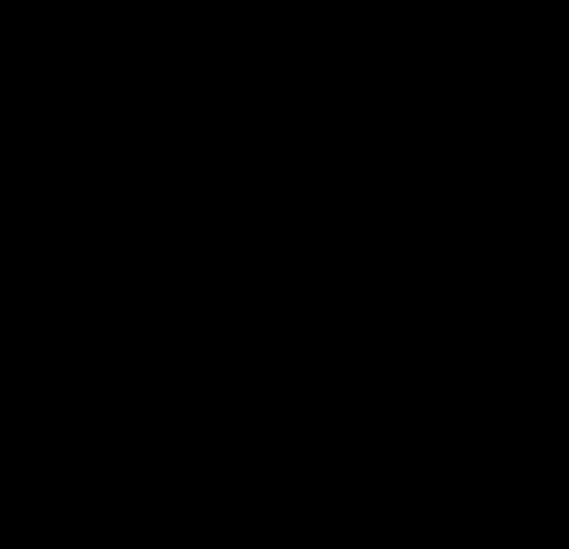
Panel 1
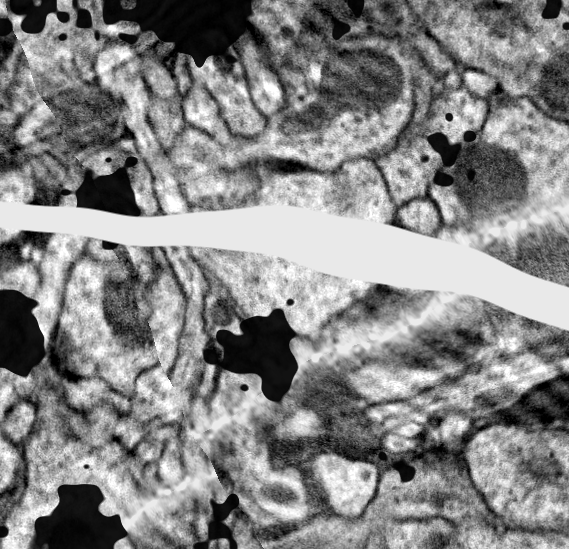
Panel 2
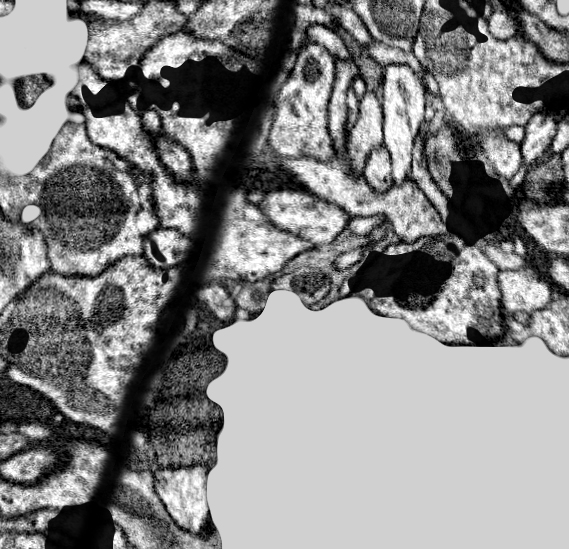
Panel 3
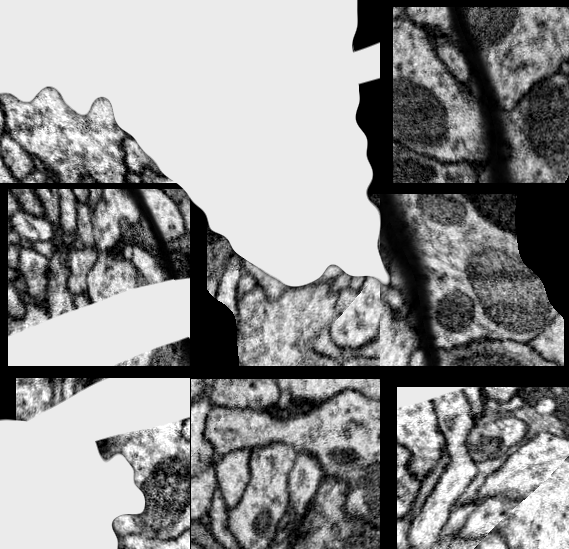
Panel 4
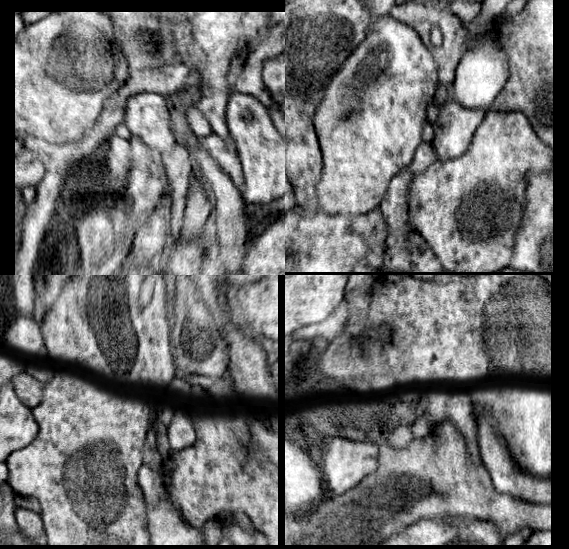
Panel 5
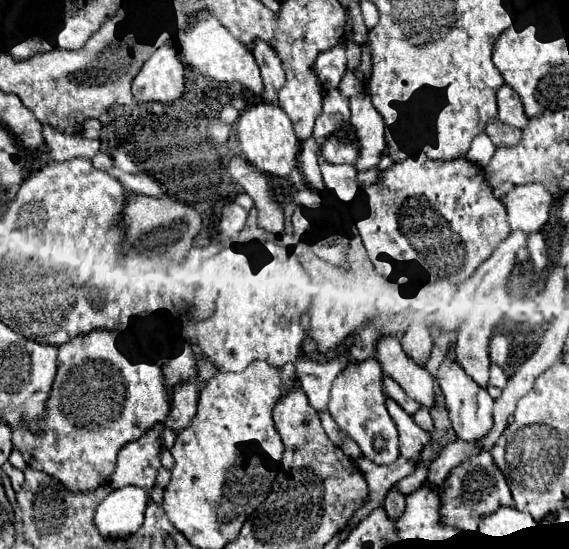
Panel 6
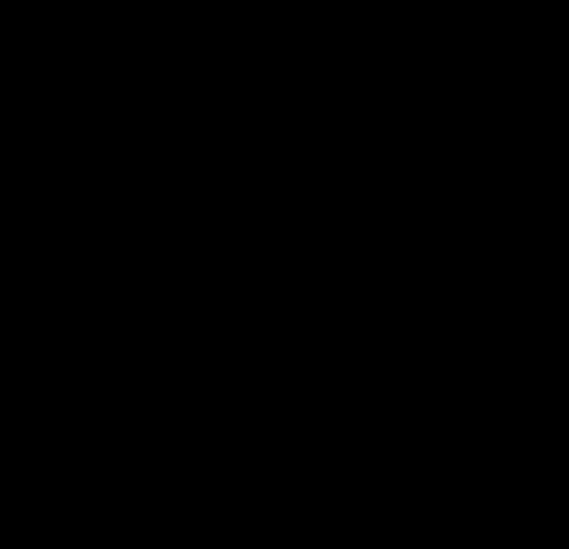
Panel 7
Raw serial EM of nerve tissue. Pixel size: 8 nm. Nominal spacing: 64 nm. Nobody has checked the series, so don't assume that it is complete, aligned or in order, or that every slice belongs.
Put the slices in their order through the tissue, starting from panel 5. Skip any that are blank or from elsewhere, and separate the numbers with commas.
5, 6, 3, 4, 2

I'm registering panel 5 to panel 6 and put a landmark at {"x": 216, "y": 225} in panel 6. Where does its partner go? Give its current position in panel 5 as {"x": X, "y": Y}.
{"x": 299, "y": 356}

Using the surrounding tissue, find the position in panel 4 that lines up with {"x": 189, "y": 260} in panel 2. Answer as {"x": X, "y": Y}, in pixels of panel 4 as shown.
{"x": 453, "y": 492}

